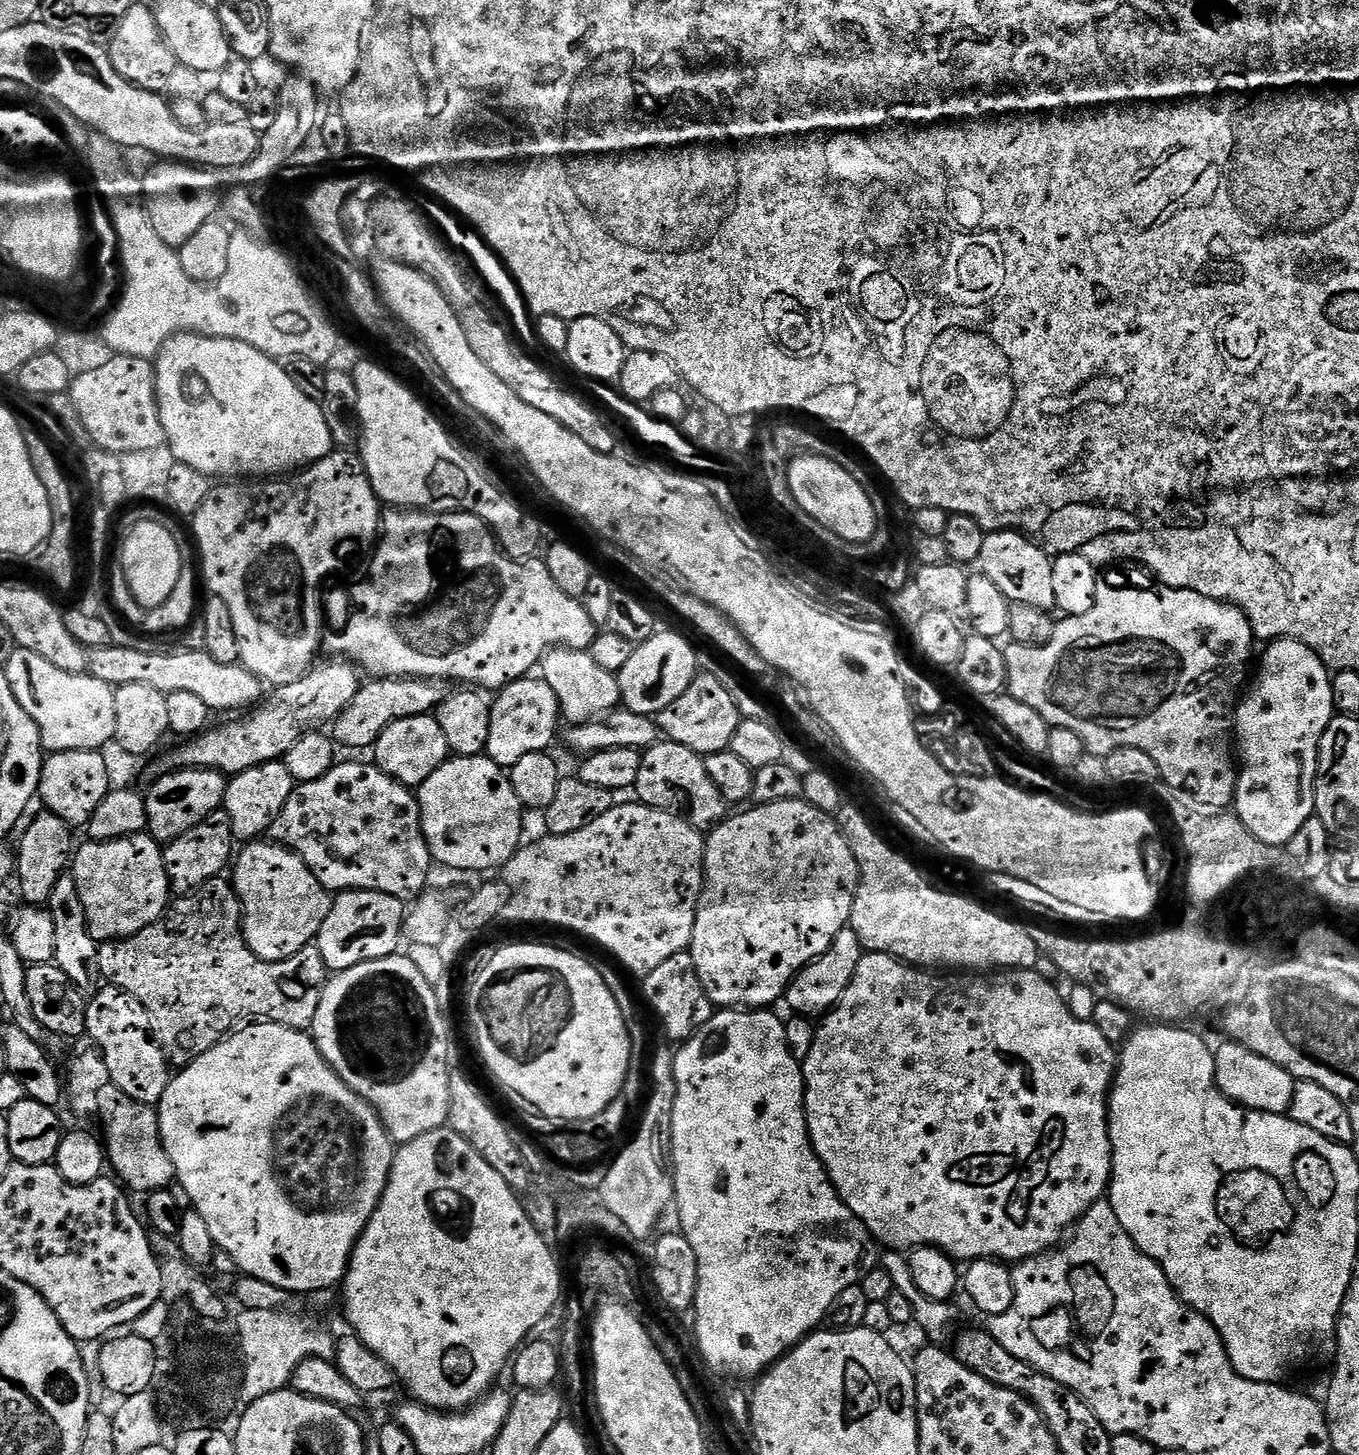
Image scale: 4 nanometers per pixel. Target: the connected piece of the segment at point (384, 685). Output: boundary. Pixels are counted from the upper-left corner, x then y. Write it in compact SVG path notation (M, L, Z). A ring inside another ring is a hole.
M372 678L361 683L360 693L342 710L342 714L331 725L330 732L337 745L345 744L348 748L371 749L376 739L383 734L386 726L398 722L402 718L414 718L435 713L436 707L454 691L453 685L447 680L417 680L415 678Z

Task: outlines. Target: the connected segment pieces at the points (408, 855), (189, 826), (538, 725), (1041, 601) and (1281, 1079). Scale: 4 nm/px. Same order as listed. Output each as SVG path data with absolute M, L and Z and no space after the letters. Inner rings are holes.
M340 762L322 778L318 778L314 782L297 783L293 787L290 798L286 798L286 806L282 806L282 814L278 814L278 818L272 823L270 836L273 841L279 842L285 848L290 848L299 854L308 864L308 867L319 875L320 884L323 888L328 889L329 893L332 894L349 890L381 892L408 902L411 901L411 896L414 896L413 898L419 897L429 887L428 875L431 874L432 868L434 869L432 852L428 849L428 839L424 836L424 827L420 821L420 801L417 793L413 789L407 788L405 784L399 784L394 777L387 776L381 768L376 767L375 763L372 762L368 762L368 764L343 764L343 762Z
M181 768L151 782L152 789L147 789L144 798L148 832L154 839L167 842L186 834L186 830L194 830L198 822L206 822L210 814L223 809L229 777L223 772L212 772L209 768Z
M525 678L515 680L512 684L495 693L490 714L490 738L486 755L498 767L510 770L526 754L548 752L556 740L556 727L562 724L560 703L543 678Z
M1013 530L987 533L978 564L984 567L981 568L983 575L988 576L1010 602L1038 606L1038 610L1052 612L1056 608L1052 561L1053 557L1035 539Z
M1224 1042L1220 1049L1215 1049L1214 1055L1216 1085L1228 1099L1254 1112L1284 1114L1291 1109L1297 1081L1285 1068L1235 1042Z

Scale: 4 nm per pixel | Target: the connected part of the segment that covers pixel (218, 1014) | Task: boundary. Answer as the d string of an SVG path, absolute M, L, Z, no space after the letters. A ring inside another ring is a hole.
M218 875L198 890L173 899L164 915L136 936L105 940L98 947L101 977L111 987L120 988L142 1002L152 1019L154 1035L164 1049L164 1059L176 1070L193 1064L199 1056L206 1054L206 1050L220 1043L222 1034L233 1027L231 1024L235 1020L255 1018L260 1022L285 1024L287 1028L311 1029L314 1014L318 1014L318 1002L330 979L315 943L285 960L258 958L244 937L244 907L240 904L240 895L233 881L224 879L223 875Z

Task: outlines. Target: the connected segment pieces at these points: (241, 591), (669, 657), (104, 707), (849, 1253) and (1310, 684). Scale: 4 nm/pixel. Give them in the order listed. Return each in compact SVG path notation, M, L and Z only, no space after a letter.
M333 450L326 458L316 464L285 475L283 478L264 478L259 482L224 482L213 487L212 493L202 502L196 515L191 517L192 532L196 535L196 544L200 547L199 567L202 569L202 580L208 583L208 592L222 598L230 606L230 614L234 614L234 632L238 634L240 647L240 663L249 668L265 685L279 686L289 684L302 678L317 663L316 655L322 652L324 632L324 600L320 597L320 587L331 572L340 572L355 556L367 557L375 549L378 537L382 532L382 501L376 497L376 491L368 481L368 471L364 469L364 461L352 450Z
M660 630L644 644L636 645L626 666L616 673L616 681L623 707L627 711L655 718L662 710L666 710L666 706L670 706L670 702L686 694L686 686L694 682L696 675L696 652L691 642L676 632Z
M17 647L10 662L3 664L2 671L22 710L34 718L40 731L40 741L49 753L91 752L103 749L103 744L113 743L116 735L116 693L106 682L91 674L70 674L66 670L58 670L58 666L54 666L54 662L46 662L42 654L34 654L34 650L21 647Z
M726 1008L713 1011L710 1022L701 1028L684 1048L675 1053L676 1097L670 1129L670 1168L674 1173L674 1212L680 1215L679 1231L694 1246L698 1258L698 1290L696 1291L696 1344L708 1364L729 1372L732 1376L759 1377L781 1360L795 1344L805 1336L812 1335L827 1321L834 1298L846 1290L846 1286L860 1283L861 1276L870 1268L877 1267L877 1241L868 1233L868 1228L842 1202L835 1186L828 1178L824 1163L808 1139L808 1123L804 1113L804 1070L801 1061L790 1054L786 1046L785 1021L779 1020L772 1010L741 1010Z
M1281 638L1267 645L1260 660L1260 673L1243 693L1236 709L1235 739L1242 761L1236 778L1235 815L1262 842L1273 846L1287 845L1302 830L1302 822L1316 810L1316 771L1320 765L1320 743L1326 726L1336 712L1330 670L1315 652L1297 640Z

